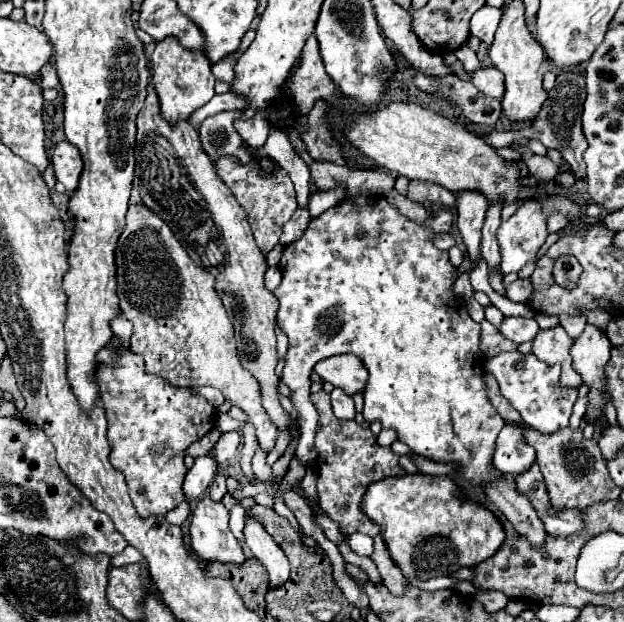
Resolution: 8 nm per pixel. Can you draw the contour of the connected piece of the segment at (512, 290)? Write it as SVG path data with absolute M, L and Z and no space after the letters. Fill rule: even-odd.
M518 278L514 280L512 284L506 286L506 296L512 300L512 302L528 302L528 294L532 292L532 284L530 284L530 278Z

